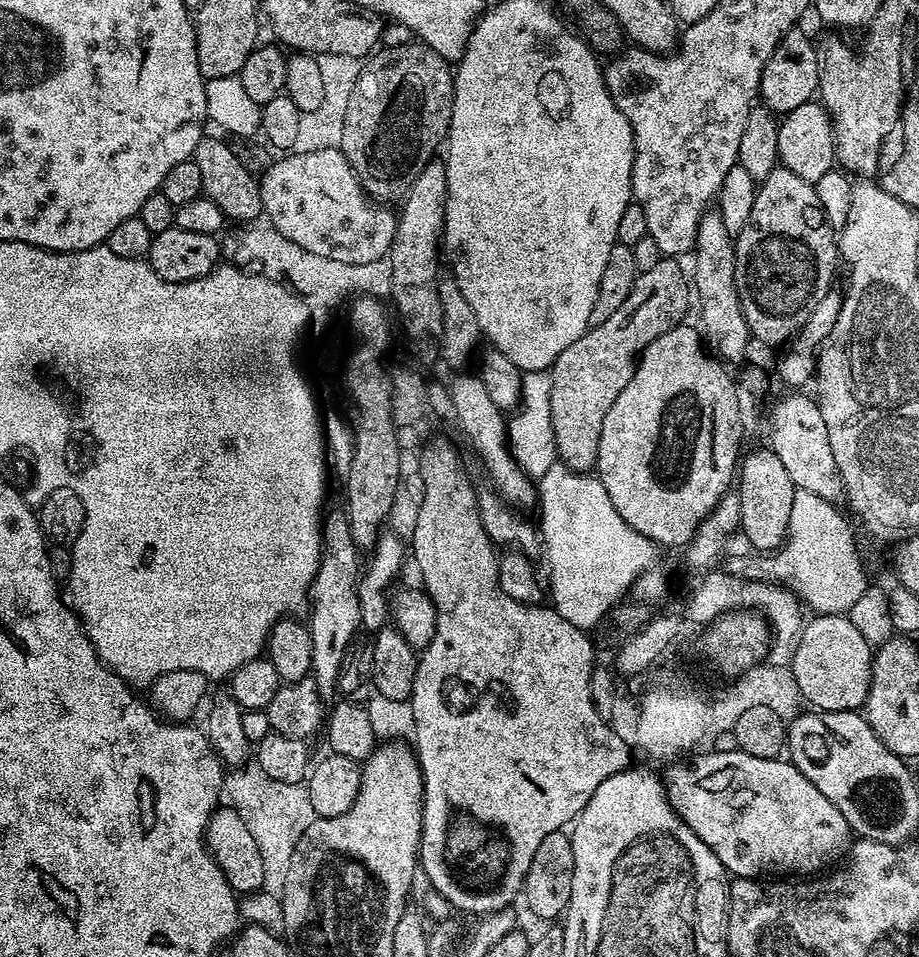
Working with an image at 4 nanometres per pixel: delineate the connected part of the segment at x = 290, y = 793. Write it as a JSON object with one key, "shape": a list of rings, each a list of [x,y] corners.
{"shape":[[[255,762],[233,774],[233,778],[232,775],[230,778],[230,807],[238,814],[238,818],[242,818],[242,822],[246,822],[246,830],[250,830],[262,854],[263,891],[280,897],[286,886],[286,873],[290,871],[290,858],[294,858],[294,846],[298,846],[298,838],[302,838],[306,826],[318,819],[310,802],[310,794],[303,783],[278,782]]]}

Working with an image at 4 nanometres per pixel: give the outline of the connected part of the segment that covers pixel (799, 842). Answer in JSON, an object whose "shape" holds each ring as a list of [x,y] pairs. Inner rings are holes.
{"shape":[[[739,750],[731,751],[708,752],[705,756],[700,756],[697,760],[690,761],[689,764],[672,762],[665,767],[669,768],[662,772],[664,793],[668,795],[670,806],[680,816],[680,819],[686,822],[686,826],[690,826],[694,830],[694,834],[698,834],[698,838],[702,838],[702,842],[706,842],[706,846],[710,846],[710,850],[714,850],[718,862],[722,862],[725,873],[731,874],[736,878],[768,878],[771,877],[768,876],[771,872],[808,872],[804,874],[816,874],[821,871],[819,868],[823,864],[833,863],[832,865],[835,865],[842,856],[842,848],[840,852],[842,821],[838,806],[834,806],[834,802],[830,802],[830,798],[826,798],[826,794],[819,792],[814,786],[814,782],[806,779],[787,759],[767,760],[766,758],[754,758],[754,754],[746,754]]]}

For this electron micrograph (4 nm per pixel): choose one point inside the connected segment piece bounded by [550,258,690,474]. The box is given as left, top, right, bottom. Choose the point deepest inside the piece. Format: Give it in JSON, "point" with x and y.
{"point":[588,375]}

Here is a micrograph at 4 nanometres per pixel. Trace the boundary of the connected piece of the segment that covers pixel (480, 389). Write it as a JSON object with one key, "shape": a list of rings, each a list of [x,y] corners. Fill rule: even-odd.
{"shape":[[[479,375],[460,376],[450,384],[454,404],[458,408],[459,429],[472,436],[472,444],[484,462],[484,468],[496,483],[495,491],[505,504],[513,509],[535,509],[538,504],[538,488],[533,477],[525,474],[519,461],[513,455],[508,441],[508,420],[505,413],[490,398],[486,386],[482,386]]]}

